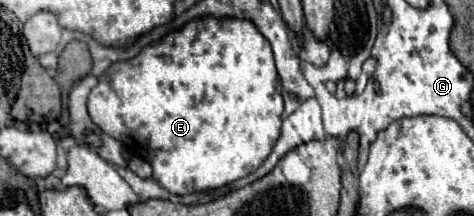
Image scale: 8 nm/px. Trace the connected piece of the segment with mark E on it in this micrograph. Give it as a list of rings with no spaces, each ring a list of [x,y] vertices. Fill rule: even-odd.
[[[204,16],[202,20],[194,20],[194,22],[186,24],[182,30],[168,34],[162,42],[156,42],[156,44],[144,48],[142,54],[138,54],[136,58],[132,58],[128,62],[112,64],[100,76],[98,86],[90,92],[90,98],[88,98],[88,112],[90,112],[92,122],[98,128],[102,128],[102,132],[120,140],[134,156],[148,160],[154,170],[154,180],[164,190],[178,194],[178,196],[204,192],[208,188],[222,188],[222,186],[232,184],[238,178],[244,178],[250,172],[254,172],[254,168],[258,168],[258,164],[262,164],[262,160],[266,160],[266,156],[270,154],[274,140],[278,140],[278,128],[282,124],[282,110],[284,110],[282,86],[280,86],[278,74],[276,74],[274,56],[272,56],[270,44],[266,44],[266,38],[248,20],[210,20],[210,16]]]

